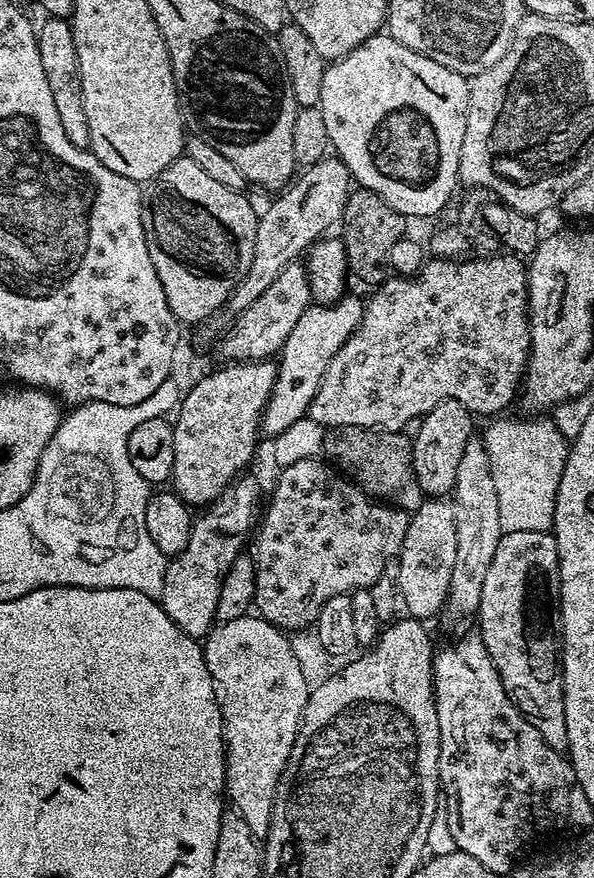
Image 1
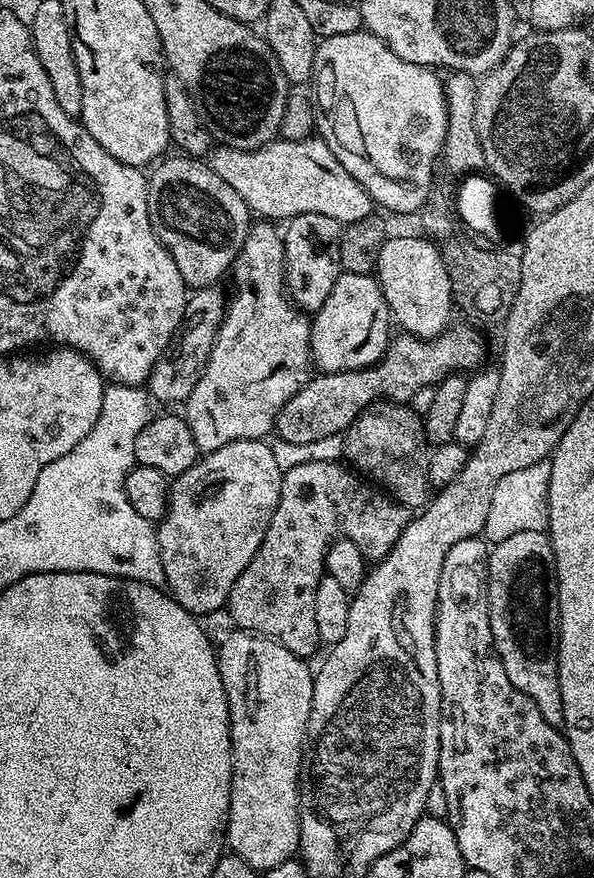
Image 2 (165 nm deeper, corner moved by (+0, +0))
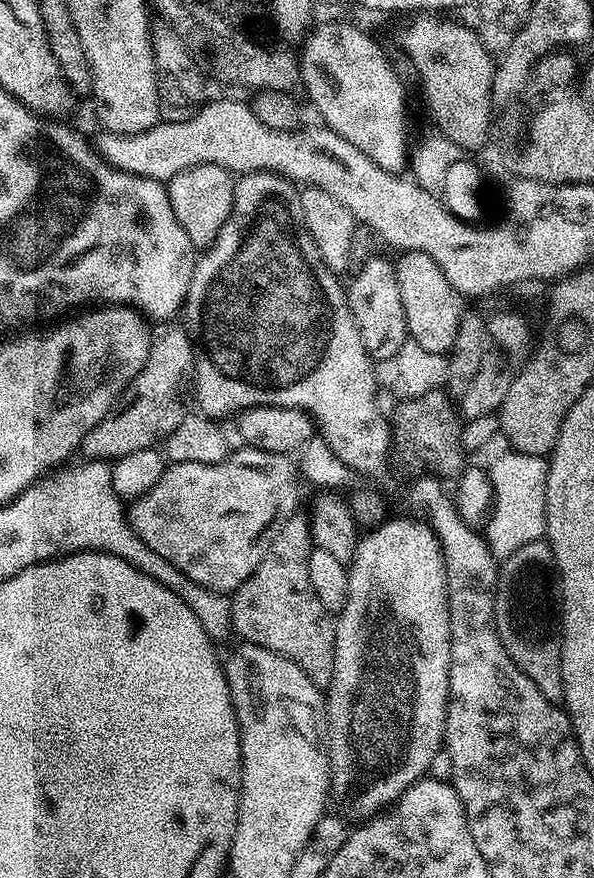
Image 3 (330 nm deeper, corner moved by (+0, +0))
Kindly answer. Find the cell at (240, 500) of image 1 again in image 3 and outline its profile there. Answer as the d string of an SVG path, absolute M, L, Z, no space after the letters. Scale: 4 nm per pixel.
M240 446L237 452L236 449L229 451L226 459L217 464L169 463L152 488L131 501L128 520L138 538L162 554L170 566L178 566L186 578L198 582L198 586L231 594L258 570L258 562L266 558L266 550L270 550L270 542L274 542L278 530L286 526L290 517L297 515L302 477L297 461L292 459L282 452Z

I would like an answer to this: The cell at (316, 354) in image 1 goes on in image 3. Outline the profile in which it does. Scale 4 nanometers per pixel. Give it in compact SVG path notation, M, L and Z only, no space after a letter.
M379 254L359 265L360 273L347 285L348 305L356 319L362 342L373 361L391 361L399 353L405 340L409 339L406 312L403 309L402 293L396 277L396 265L392 260L383 260Z

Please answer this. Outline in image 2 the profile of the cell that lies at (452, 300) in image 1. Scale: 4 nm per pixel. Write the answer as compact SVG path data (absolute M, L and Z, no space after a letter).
M452 326L432 339L409 334L393 335L384 356L376 364L349 372L313 375L302 390L298 390L298 394L282 406L276 416L275 435L286 442L298 444L339 437L365 408L381 398L388 402L408 402L423 388L431 388L448 376L479 369L485 363L483 360L484 340L472 328Z

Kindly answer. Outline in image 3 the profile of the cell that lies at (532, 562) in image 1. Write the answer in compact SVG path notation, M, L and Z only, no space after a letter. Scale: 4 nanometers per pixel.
M547 539L535 540L522 550L514 550L499 565L496 578L496 632L500 635L502 646L506 654L542 690L542 694L550 702L563 705L564 703L564 683L562 682L562 620L558 615L560 608L560 582L556 571L556 559L552 553L551 546Z

